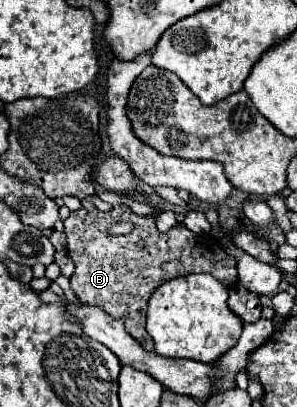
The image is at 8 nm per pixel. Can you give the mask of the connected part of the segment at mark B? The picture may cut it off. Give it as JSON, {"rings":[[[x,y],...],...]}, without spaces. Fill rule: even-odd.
{"rings":[[[114,205],[110,211],[78,209],[64,221],[66,249],[76,265],[70,277],[70,287],[82,303],[102,307],[114,319],[124,321],[124,329],[146,351],[154,351],[152,339],[144,329],[146,307],[150,295],[170,279],[190,273],[210,273],[228,289],[238,283],[236,261],[226,255],[222,245],[210,235],[192,233],[186,225],[178,223],[168,233],[160,233],[156,227],[156,215],[138,215],[128,205]],[[128,221],[134,229],[128,235],[110,235],[108,229],[116,223]]]}

